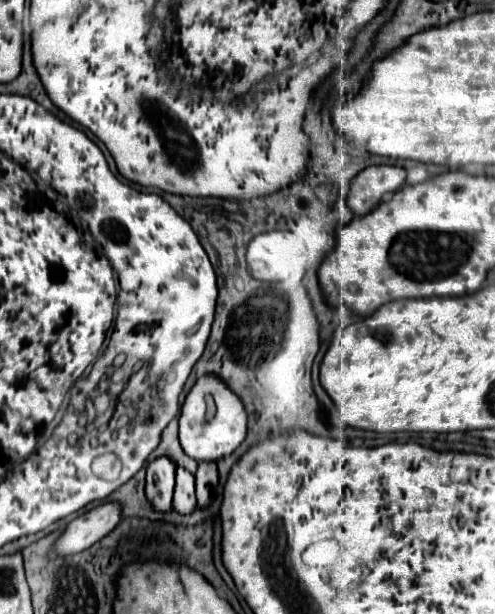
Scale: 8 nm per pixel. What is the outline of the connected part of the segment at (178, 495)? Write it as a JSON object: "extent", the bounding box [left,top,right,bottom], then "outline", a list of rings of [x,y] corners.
{"extent":[173,468,197,516],"outline":[[[177,468],[177,484],[175,484],[175,496],[173,496],[173,510],[177,514],[189,516],[197,508],[195,498],[195,476],[191,472],[185,472]]]}

